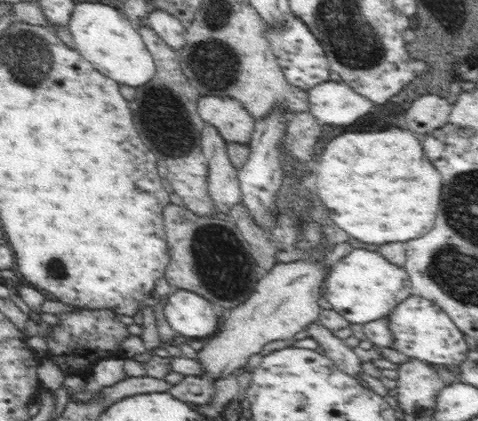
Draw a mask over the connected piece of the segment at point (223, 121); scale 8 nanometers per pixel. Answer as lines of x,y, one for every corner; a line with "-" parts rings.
198,95
197,111
204,122
218,130
226,143
248,144
255,128
252,115
238,100
228,96

